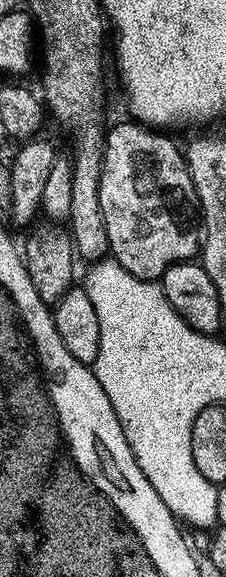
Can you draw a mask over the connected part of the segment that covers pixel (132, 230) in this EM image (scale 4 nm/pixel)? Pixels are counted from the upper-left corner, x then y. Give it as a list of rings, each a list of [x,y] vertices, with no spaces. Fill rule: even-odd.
[[[138,122],[119,124],[108,131],[103,146],[103,169],[99,183],[99,205],[105,218],[110,255],[129,274],[142,280],[158,281],[174,264],[194,261],[201,252],[201,209],[193,178],[189,178],[187,157],[175,149],[162,131]]]

